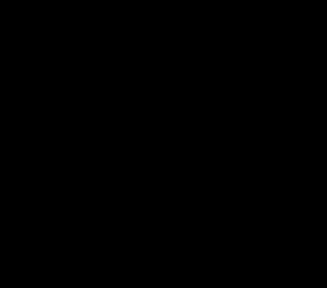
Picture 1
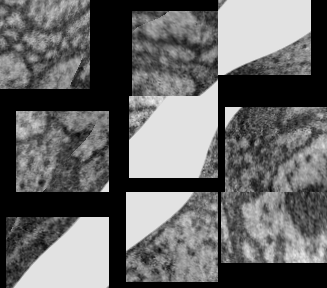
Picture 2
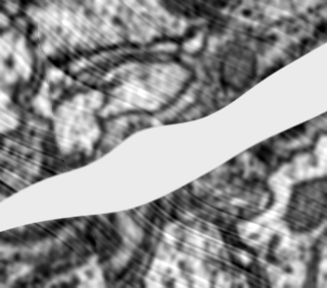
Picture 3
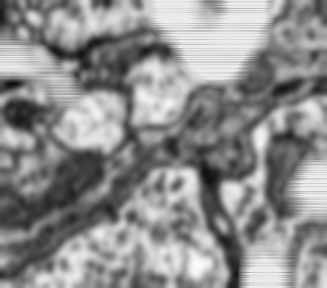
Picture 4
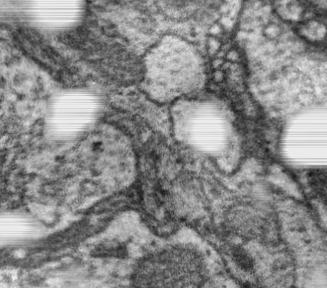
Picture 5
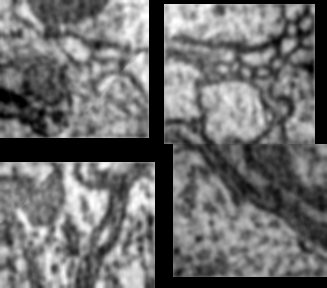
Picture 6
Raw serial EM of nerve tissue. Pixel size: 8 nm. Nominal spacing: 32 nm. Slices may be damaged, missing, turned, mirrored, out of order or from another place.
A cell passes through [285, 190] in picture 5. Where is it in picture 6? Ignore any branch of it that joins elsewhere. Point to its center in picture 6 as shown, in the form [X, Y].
[73, 45]

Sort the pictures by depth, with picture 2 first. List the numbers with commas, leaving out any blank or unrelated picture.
2, 3, 6, 4, 5

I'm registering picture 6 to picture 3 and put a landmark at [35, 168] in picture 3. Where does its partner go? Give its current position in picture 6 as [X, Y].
[299, 178]

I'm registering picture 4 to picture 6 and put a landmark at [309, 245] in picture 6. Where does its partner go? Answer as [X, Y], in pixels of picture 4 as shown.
[42, 268]

